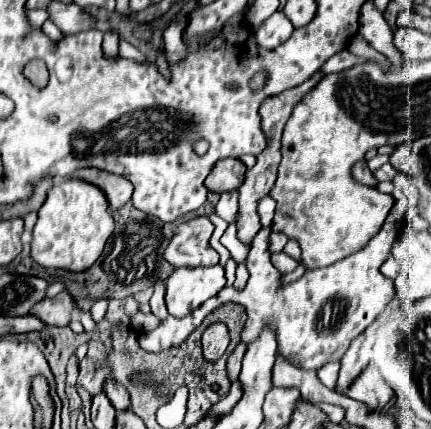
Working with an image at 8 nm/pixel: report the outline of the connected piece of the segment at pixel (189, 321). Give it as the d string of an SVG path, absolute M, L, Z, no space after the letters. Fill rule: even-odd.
M391 217L385 223L387 223L387 239L385 239L385 225L383 225L381 233L373 241L369 241L367 247L363 247L361 251L329 267L305 271L305 275L299 281L287 287L281 287L279 283L281 273L271 263L271 253L269 253L271 231L261 229L251 243L251 251L247 259L247 269L249 269L247 285L241 291L235 287L223 287L219 295L207 299L207 303L197 307L191 315L183 319L169 317L157 329L149 333L141 333L139 335L141 349L163 351L163 349L177 347L203 323L203 319L213 309L217 309L223 303L235 301L247 309L247 323L241 332L242 342L250 343L258 337L262 328L269 327L277 335L279 353L285 355L293 365L299 365L301 369L319 369L325 363L339 361L343 353L349 349L351 341L357 335L361 335L379 317L379 313L387 307L387 303L393 301L395 297L393 281L383 277L379 267L391 255L391 245L399 233L399 225Z

